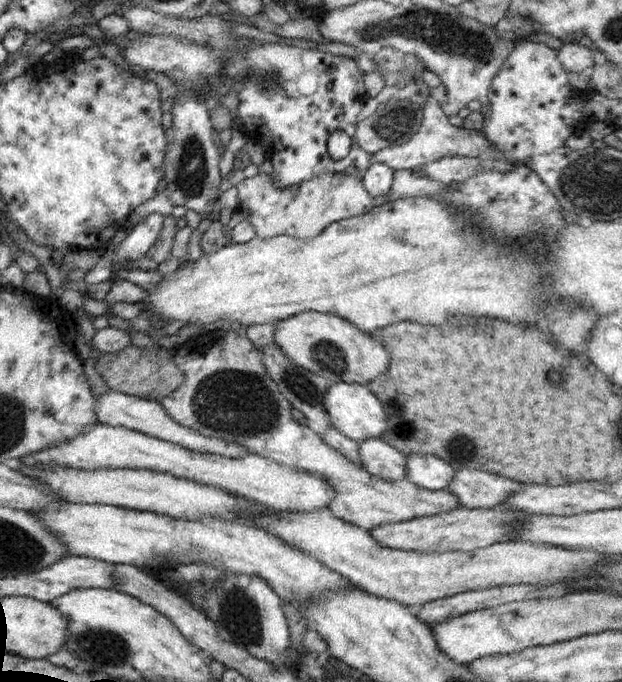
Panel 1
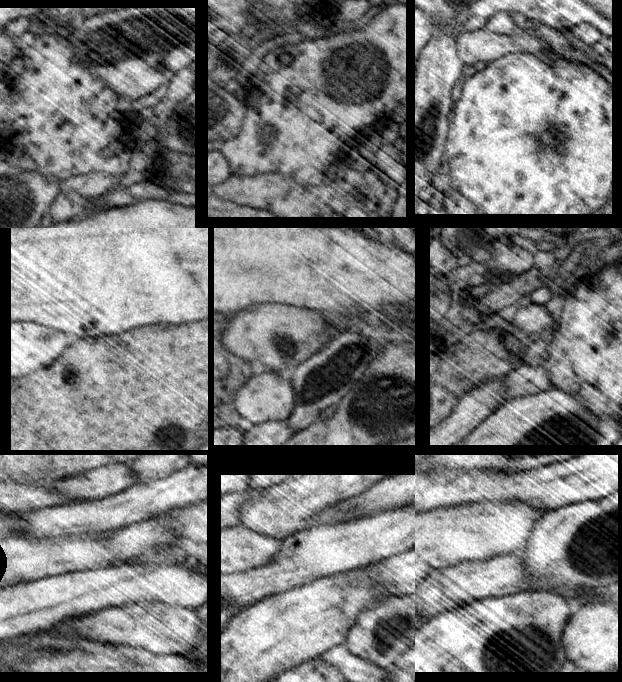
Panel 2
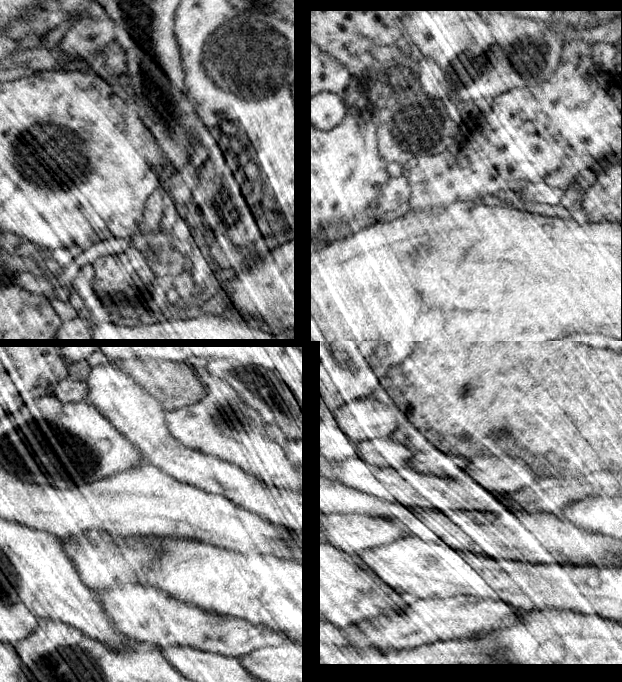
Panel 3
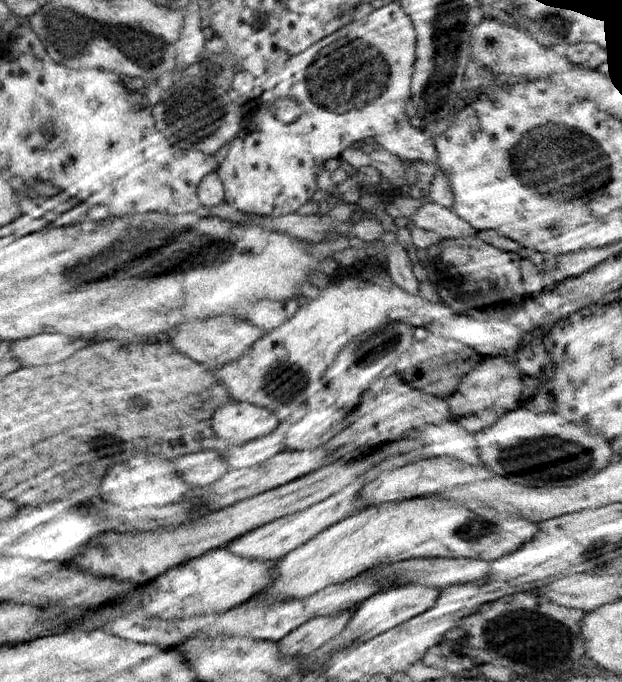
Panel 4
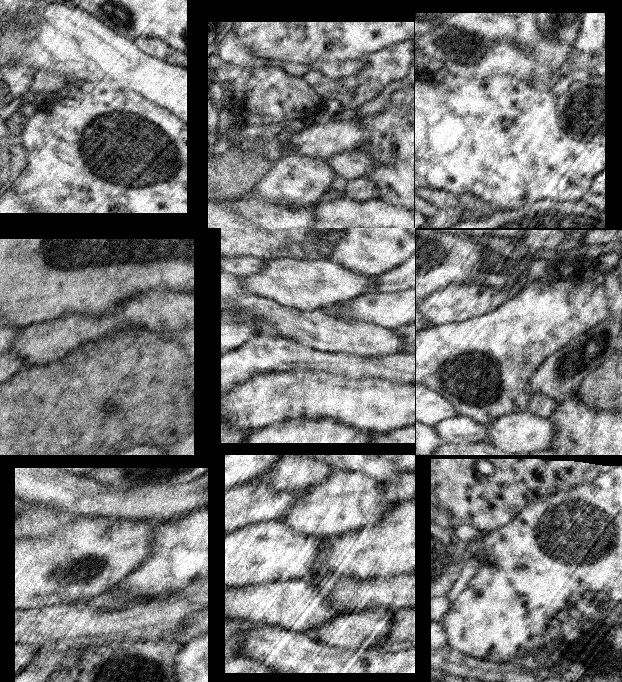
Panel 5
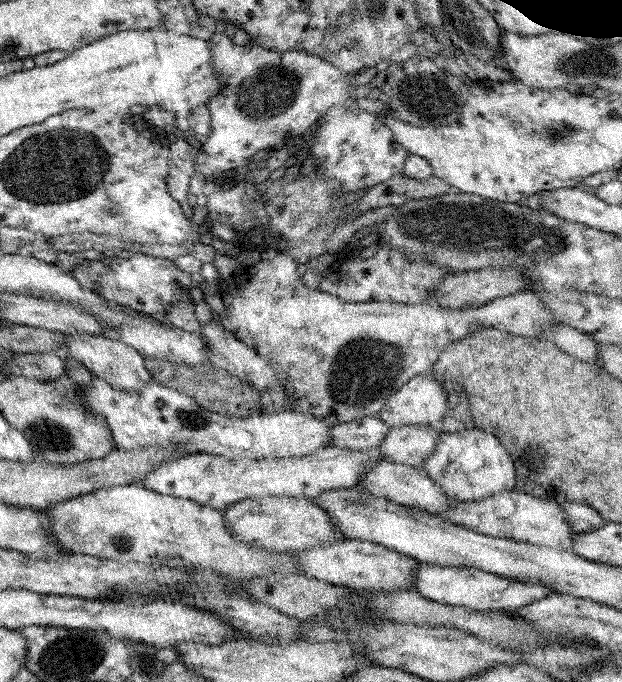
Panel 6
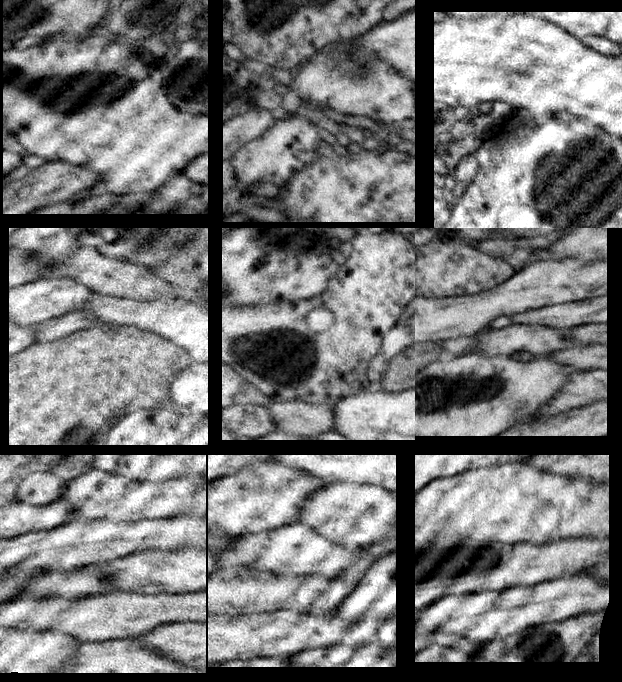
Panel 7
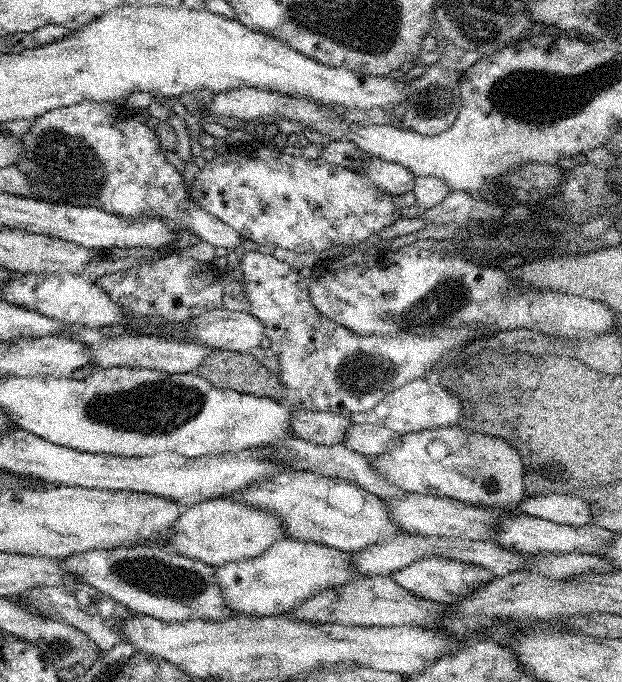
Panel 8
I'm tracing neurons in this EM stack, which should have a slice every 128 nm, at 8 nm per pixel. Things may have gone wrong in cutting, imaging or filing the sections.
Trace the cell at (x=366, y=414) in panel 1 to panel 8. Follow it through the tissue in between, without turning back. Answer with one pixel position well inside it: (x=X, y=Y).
(x=416, y=405)

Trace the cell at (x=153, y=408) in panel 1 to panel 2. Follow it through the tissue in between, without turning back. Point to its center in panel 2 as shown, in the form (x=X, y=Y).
(x=527, y=379)

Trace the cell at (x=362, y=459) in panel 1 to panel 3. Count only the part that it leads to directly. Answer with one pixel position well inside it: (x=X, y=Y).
(x=325, y=440)

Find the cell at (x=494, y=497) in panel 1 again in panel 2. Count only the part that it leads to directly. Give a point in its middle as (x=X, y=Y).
(x=151, y=468)

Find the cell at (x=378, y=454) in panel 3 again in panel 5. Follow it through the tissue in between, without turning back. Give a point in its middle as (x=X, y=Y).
(x=460, y=429)

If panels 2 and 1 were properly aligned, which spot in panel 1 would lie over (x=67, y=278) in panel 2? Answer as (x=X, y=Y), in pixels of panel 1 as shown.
(x=567, y=264)

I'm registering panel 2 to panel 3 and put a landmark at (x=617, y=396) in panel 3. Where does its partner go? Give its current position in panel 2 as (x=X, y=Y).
(x=21, y=413)

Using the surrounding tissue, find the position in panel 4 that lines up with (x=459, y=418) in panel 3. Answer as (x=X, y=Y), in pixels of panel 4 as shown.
(x=161, y=426)

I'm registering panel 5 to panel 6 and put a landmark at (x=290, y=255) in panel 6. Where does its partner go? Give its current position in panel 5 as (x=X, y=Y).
(x=546, y=245)

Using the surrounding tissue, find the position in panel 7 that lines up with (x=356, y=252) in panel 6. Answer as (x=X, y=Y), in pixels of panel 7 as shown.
(x=291, y=247)

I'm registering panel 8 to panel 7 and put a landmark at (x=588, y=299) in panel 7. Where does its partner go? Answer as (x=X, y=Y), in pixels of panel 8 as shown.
(x=20, y=311)

